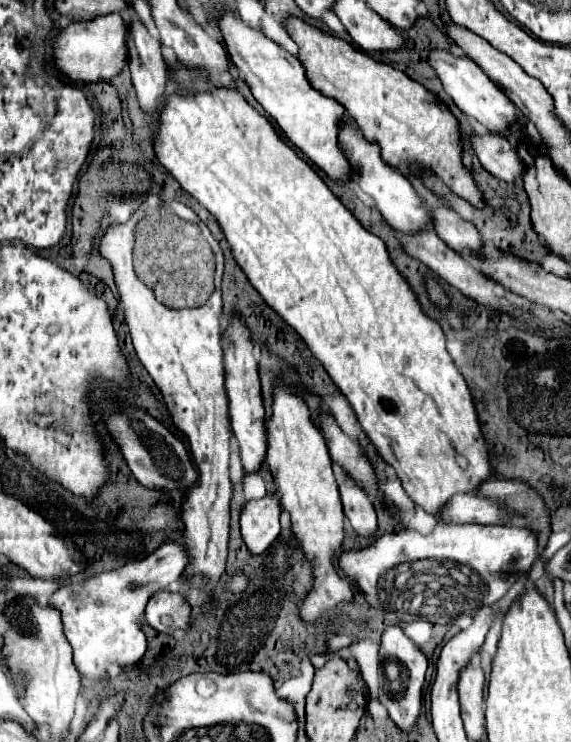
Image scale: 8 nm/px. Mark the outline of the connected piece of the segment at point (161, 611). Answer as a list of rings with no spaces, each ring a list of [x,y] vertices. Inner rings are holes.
[[[157,591],[145,607],[147,623],[159,633],[171,635],[177,627],[189,627],[191,607],[177,591]]]

